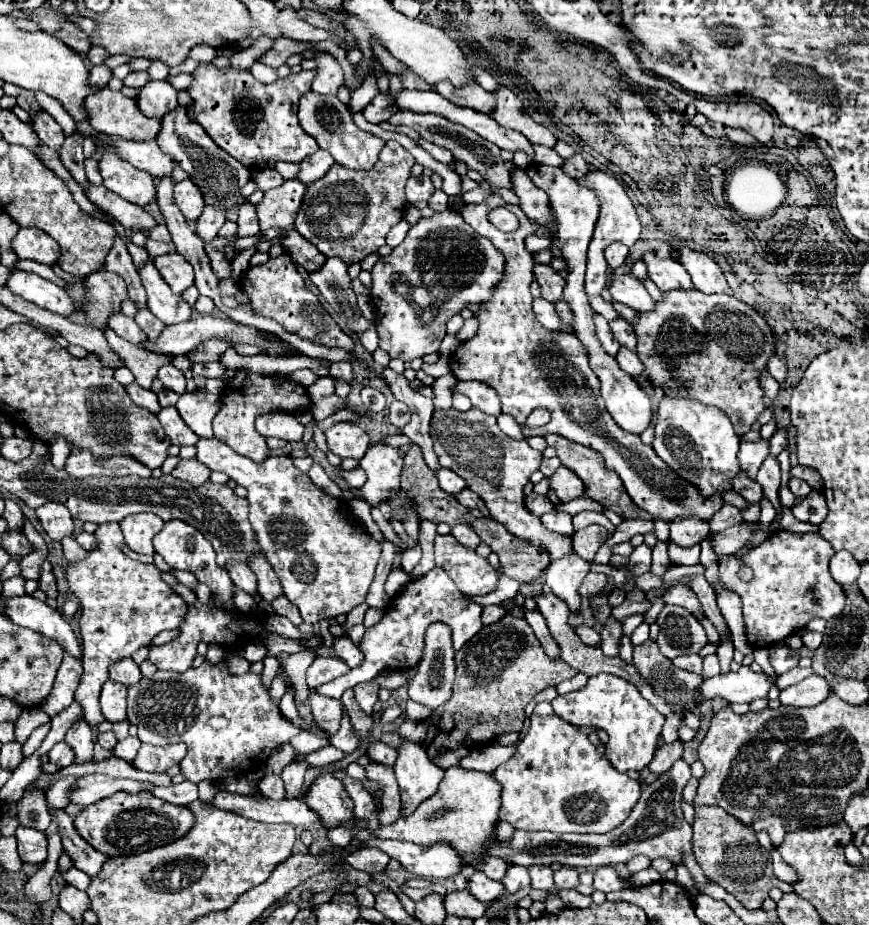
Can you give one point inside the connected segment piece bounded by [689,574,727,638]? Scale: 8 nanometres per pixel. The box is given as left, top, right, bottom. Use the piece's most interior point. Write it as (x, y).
(704, 592)

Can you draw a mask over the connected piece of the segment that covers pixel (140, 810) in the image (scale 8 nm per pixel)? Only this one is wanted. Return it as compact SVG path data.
M117 792L111 798L103 798L91 806L85 806L75 816L75 828L87 842L107 854L107 856L125 856L139 854L143 850L153 850L155 846L165 846L167 842L175 842L187 834L187 828L195 824L195 816L185 806L175 806L155 798L149 792L127 794Z

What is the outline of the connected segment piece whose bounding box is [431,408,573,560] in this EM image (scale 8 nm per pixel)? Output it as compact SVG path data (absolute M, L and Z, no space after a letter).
M453 408L435 410L431 420L431 438L435 442L439 464L467 480L469 488L477 492L489 508L493 520L501 522L511 534L527 538L533 544L541 544L553 560L573 554L573 546L567 536L549 532L541 520L527 512L523 506L523 484L529 482L529 476L539 468L543 460L543 454L539 450L533 450L527 440L509 438L499 430L495 416L487 416L477 408L471 408L469 412L459 412Z

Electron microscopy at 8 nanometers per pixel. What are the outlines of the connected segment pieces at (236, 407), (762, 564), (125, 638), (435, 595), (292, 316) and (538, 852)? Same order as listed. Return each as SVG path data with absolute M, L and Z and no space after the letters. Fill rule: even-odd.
M239 370L233 378L231 384L227 384L225 394L221 396L221 410L213 420L213 432L215 438L225 442L227 446L231 446L235 452L239 452L241 456L247 456L253 462L263 462L269 454L267 442L265 438L255 430L255 418L273 410L285 410L285 412L303 412L307 410L311 398L305 392L305 388L297 382L283 382L283 384L275 384L273 378L269 376L261 376L255 372L245 372Z
M787 530L771 532L767 542L759 544L755 552L749 552L743 560L737 560L735 556L723 556L721 558L721 584L729 590L737 592L743 600L743 620L745 620L745 634L753 648L767 648L775 642L785 640L787 636L799 632L811 618L833 618L839 616L839 612L845 608L845 592L843 588L831 578L827 570L827 562L835 550L821 534L791 534ZM741 566L753 568L753 580L743 582L737 578L737 572Z
M101 524L95 532L99 548L89 552L85 560L69 564L67 582L75 598L81 604L81 638L83 638L83 676L75 692L75 700L83 706L83 716L97 742L97 724L101 724L103 712L99 697L103 682L109 678L109 666L135 650L149 646L151 638L163 630L179 628L187 604L183 598L173 594L171 586L161 580L161 572L155 564L143 564L127 558L121 552L123 534L117 524Z
M433 568L423 578L411 580L403 592L399 592L399 598L393 598L385 610L385 616L371 628L365 630L363 638L357 642L359 650L363 652L365 660L361 666L349 670L347 674L319 686L319 694L329 698L341 698L345 690L353 688L355 684L369 682L381 672L403 672L419 666L423 660L423 642L425 642L425 622L443 622L451 628L453 634L453 650L461 650L463 644L473 638L481 630L481 606L475 602L465 600L463 592L457 590L455 582L447 578L445 570ZM425 590L433 590L425 596Z
M281 254L279 258L271 258L267 264L251 266L239 282L239 288L249 294L251 306L257 314L277 320L285 330L307 338L315 344L323 346L339 346L345 350L353 350L353 340L339 328L339 324L329 316L329 312L321 306L317 296L305 286L305 280L297 272L297 266L289 258L289 254Z
M679 758L663 776L659 776L657 780L653 780L651 784L647 784L641 792L641 798L637 802L637 806L631 810L631 816L615 830L607 832L607 834L555 834L555 832L525 832L525 830L515 830L513 838L509 842L501 842L499 838L495 840L495 846L491 846L491 854L487 856L497 856L503 858L509 864L519 864L519 866L543 866L543 864L561 864L561 866L571 866L577 870L597 870L599 866L615 866L615 864L625 864L627 860L631 860L637 854L645 854L647 858L655 860L655 858L669 858L673 862L673 866L683 864L681 856L691 852L691 824L683 818L683 810L681 810L681 792L683 786L687 784L687 780L691 778L691 768L689 764Z

